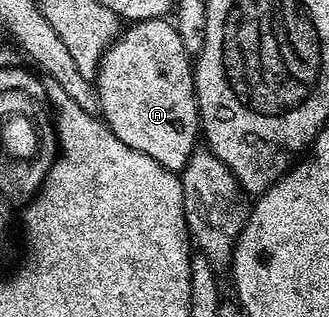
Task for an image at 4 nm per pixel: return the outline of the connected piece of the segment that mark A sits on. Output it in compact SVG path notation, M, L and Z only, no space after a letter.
M164 18L131 23L104 51L94 85L100 97L99 113L108 129L130 148L150 156L167 170L180 172L197 149L196 136L201 133L200 110L196 106L196 89L192 83L193 67L175 25Z

